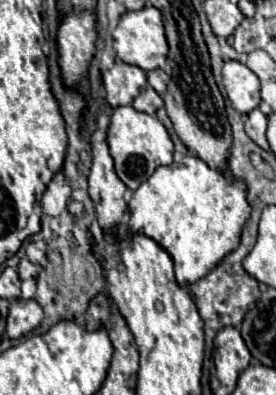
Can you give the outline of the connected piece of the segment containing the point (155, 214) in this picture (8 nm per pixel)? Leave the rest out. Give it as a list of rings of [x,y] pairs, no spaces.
[[[185,155],[173,165],[159,167],[133,193],[129,201],[129,231],[143,233],[167,249],[173,257],[179,285],[189,285],[205,277],[227,253],[237,249],[249,213],[245,181],[211,169],[199,157]]]

